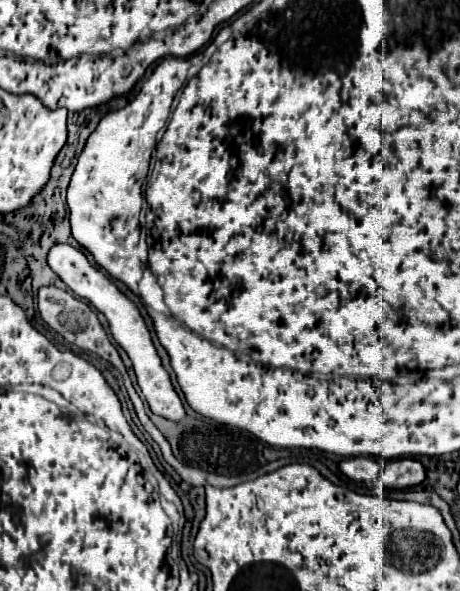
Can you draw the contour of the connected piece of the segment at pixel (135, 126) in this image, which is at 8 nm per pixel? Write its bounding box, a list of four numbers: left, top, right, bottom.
[68,53,204,291]

